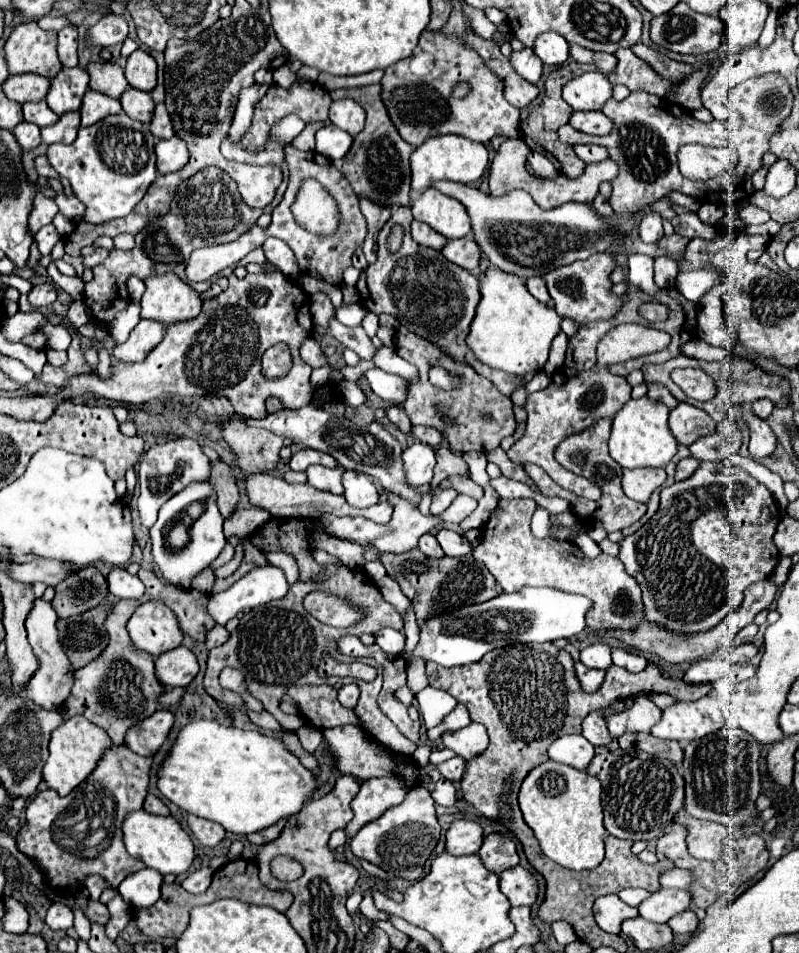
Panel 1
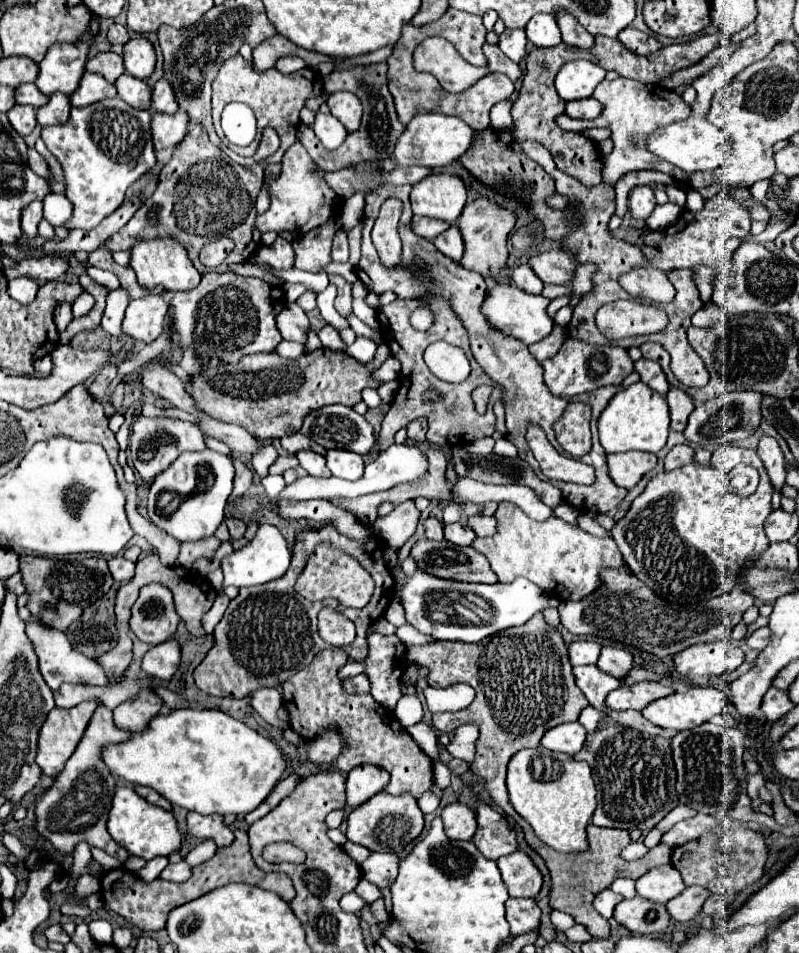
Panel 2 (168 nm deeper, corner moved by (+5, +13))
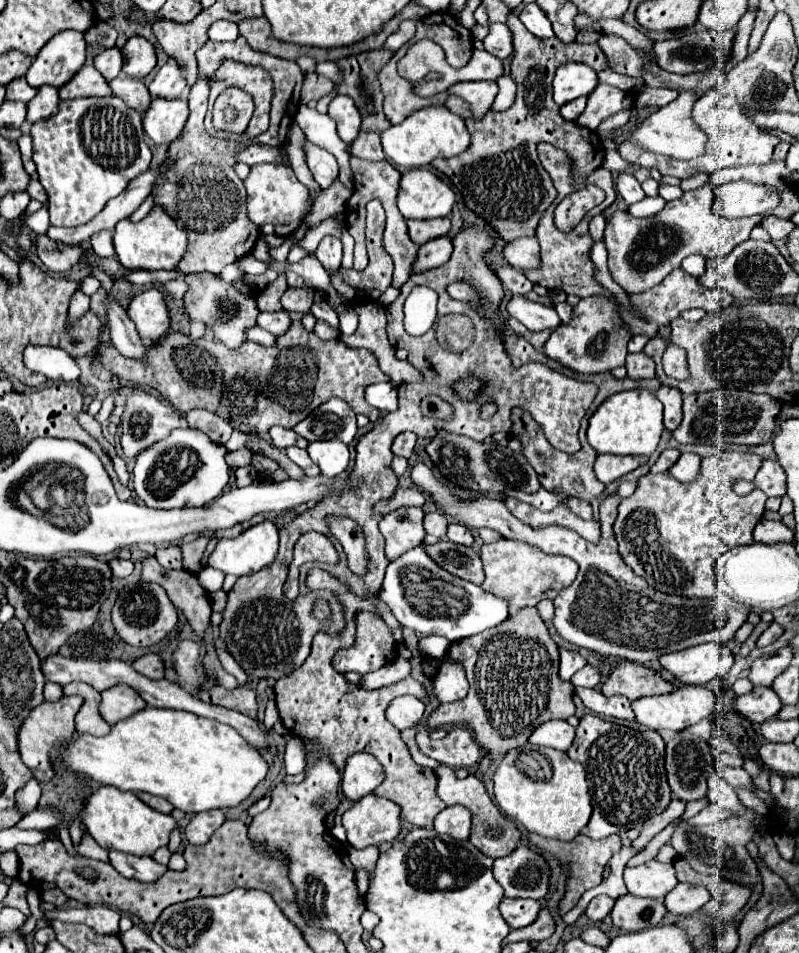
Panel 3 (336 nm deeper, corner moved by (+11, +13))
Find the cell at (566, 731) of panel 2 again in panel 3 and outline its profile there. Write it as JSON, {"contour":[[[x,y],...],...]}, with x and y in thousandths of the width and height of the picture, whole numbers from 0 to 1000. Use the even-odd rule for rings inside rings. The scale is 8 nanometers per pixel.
{"contour":[[[691,756],[681,762],[673,762],[666,768],[663,781],[668,783],[688,783],[696,787],[711,787],[718,776],[718,764],[708,756]]]}

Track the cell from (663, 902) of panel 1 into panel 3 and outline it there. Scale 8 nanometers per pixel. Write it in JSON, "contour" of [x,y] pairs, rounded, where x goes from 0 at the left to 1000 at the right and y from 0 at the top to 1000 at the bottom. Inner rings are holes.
{"contour":[[[814,902],[796,911],[783,911],[781,925],[788,938],[819,944],[831,944],[834,938],[849,928],[844,909],[824,902]]]}

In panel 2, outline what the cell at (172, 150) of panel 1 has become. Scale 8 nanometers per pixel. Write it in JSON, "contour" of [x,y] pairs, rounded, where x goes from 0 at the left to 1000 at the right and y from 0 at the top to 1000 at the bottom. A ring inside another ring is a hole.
{"contour":[[[230,115],[220,120],[193,120],[190,122],[190,149],[195,157],[218,155],[235,139],[235,124]]]}

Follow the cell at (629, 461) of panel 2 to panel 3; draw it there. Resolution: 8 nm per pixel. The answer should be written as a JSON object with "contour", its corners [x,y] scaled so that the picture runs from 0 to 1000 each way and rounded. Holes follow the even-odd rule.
{"contour":[[[751,476],[746,487],[743,487],[743,495],[746,502],[753,508],[763,508],[773,502],[778,502],[781,497],[796,493],[798,489],[809,487],[811,478],[768,478],[768,476]]]}

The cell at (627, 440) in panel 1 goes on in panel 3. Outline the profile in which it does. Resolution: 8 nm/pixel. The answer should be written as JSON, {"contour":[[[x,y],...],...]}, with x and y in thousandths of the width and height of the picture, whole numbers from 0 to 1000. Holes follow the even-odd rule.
{"contour":[[[809,407],[783,409],[756,420],[748,430],[741,434],[736,445],[736,466],[748,476],[809,476],[814,478],[831,451],[829,445],[829,424]]]}

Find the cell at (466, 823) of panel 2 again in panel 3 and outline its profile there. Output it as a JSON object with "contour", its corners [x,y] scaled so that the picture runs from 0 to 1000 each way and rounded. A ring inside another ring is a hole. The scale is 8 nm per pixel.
{"contour":[[[558,846],[543,860],[543,871],[561,875],[571,881],[586,881],[588,875],[588,850],[581,846]]]}

